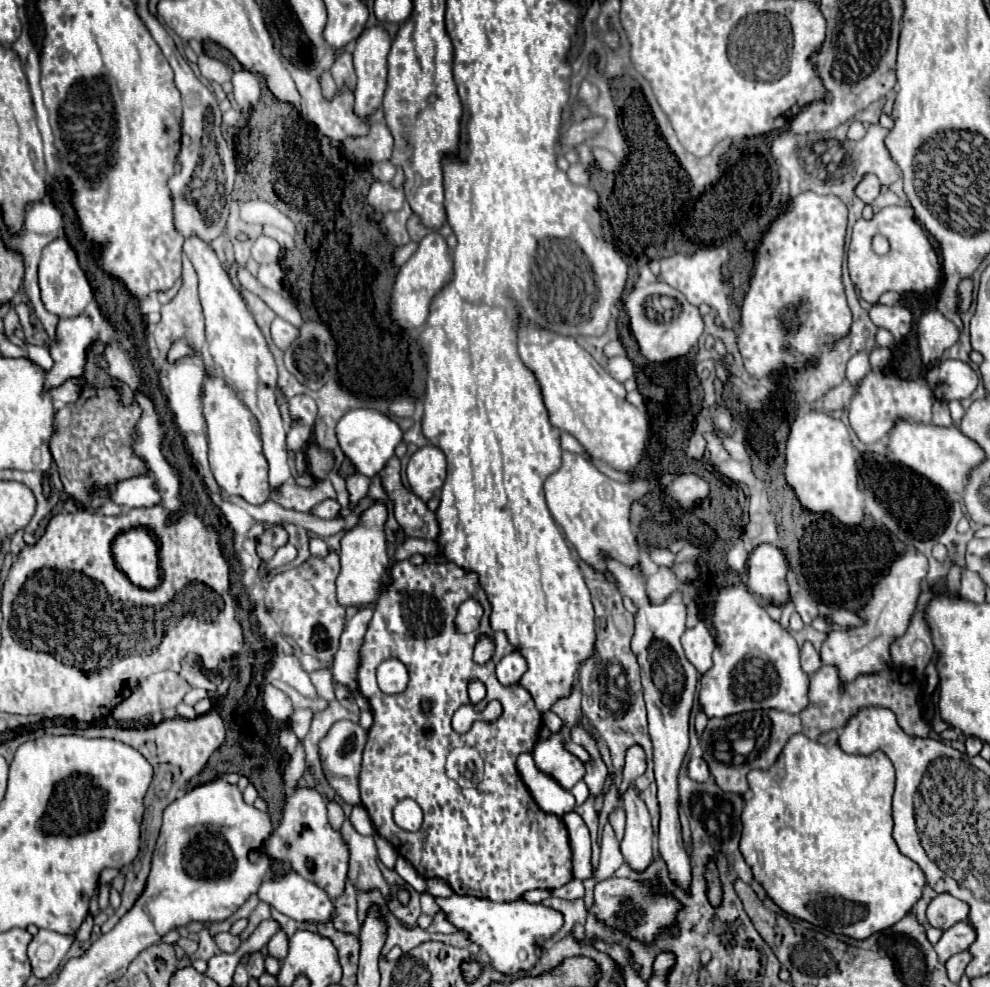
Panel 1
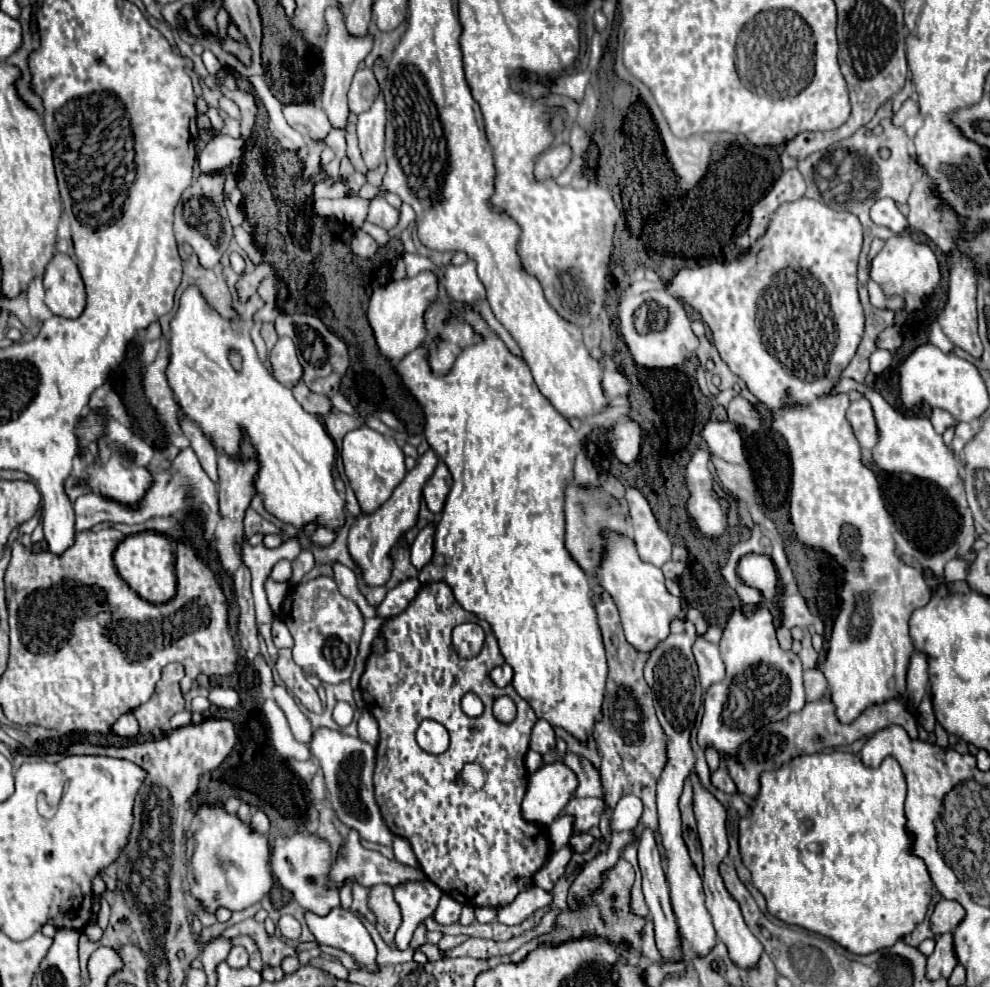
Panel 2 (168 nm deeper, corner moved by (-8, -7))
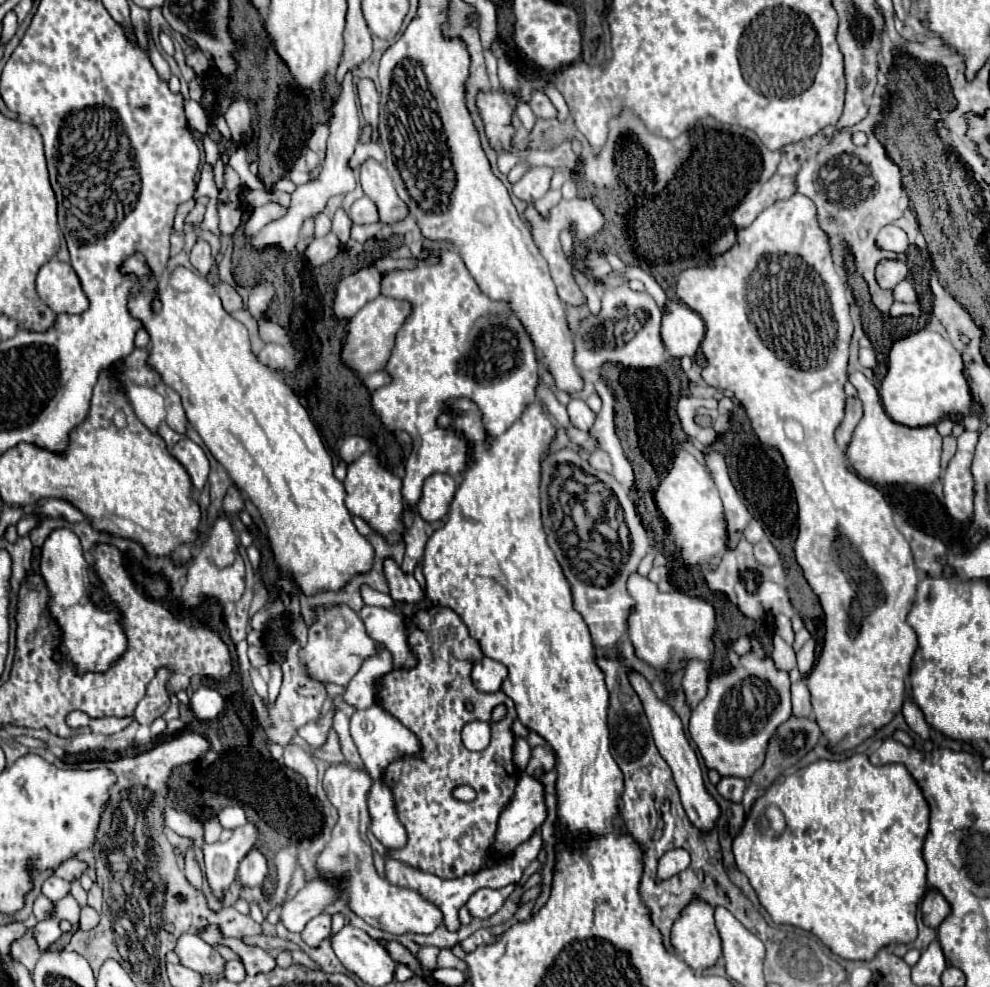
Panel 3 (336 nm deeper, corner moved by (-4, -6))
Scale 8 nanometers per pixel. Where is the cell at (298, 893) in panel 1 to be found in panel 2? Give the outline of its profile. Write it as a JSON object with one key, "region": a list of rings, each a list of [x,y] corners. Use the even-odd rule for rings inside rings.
{"region":[[[334,907],[324,917],[306,911],[304,919],[318,943],[342,949],[356,957],[364,969],[376,971],[376,947],[370,939],[370,933],[352,911]]]}

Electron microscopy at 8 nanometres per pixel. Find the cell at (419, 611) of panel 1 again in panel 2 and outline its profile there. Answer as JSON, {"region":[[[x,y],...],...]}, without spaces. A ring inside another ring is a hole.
{"region":[[[434,581],[420,587],[408,609],[382,625],[380,637],[386,643],[386,651],[370,653],[366,669],[360,677],[362,699],[380,727],[374,771],[374,795],[380,813],[394,835],[410,841],[422,871],[442,893],[454,897],[462,905],[472,907],[510,905],[518,897],[518,893],[534,885],[536,871],[540,871],[552,855],[552,843],[546,827],[530,823],[522,817],[522,799],[528,785],[524,755],[528,751],[530,733],[538,717],[532,707],[528,707],[528,703],[524,703],[520,695],[516,695],[514,687],[500,689],[492,683],[490,671],[492,667],[504,665],[504,655],[500,655],[490,623],[472,615],[470,611],[464,611],[460,603],[456,603],[448,583]],[[466,621],[482,625],[486,641],[476,657],[460,659],[452,647],[450,633],[456,625]],[[468,691],[476,693],[484,703],[484,713],[480,717],[468,717],[460,707],[460,699]],[[500,695],[508,695],[516,703],[516,719],[512,723],[500,723],[492,713],[492,703]],[[424,719],[434,719],[448,729],[450,747],[446,753],[430,755],[418,747],[416,729]],[[468,761],[476,761],[486,769],[488,777],[480,791],[472,791],[460,781],[462,765]]]}

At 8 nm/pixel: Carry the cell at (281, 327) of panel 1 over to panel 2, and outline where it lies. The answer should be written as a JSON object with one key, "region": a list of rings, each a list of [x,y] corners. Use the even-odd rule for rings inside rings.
{"region":[[[280,337],[270,351],[270,365],[274,371],[274,377],[286,385],[292,387],[302,377],[302,367],[298,363],[298,355],[294,351],[294,343],[288,337]]]}

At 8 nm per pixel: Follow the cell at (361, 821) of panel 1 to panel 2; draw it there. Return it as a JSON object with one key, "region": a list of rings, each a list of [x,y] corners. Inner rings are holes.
{"region":[[[350,831],[348,837],[346,837],[346,843],[342,845],[342,849],[338,851],[334,863],[332,863],[332,871],[330,871],[330,885],[334,887],[342,887],[342,881],[346,877],[352,877],[356,879],[360,885],[378,885],[378,883],[386,883],[386,885],[398,885],[406,879],[416,879],[416,881],[424,881],[426,877],[422,875],[422,871],[418,869],[412,869],[412,867],[404,867],[403,864],[398,861],[390,861],[390,859],[380,855],[378,851],[370,851],[370,849],[364,849],[360,845],[360,833],[358,831]]]}

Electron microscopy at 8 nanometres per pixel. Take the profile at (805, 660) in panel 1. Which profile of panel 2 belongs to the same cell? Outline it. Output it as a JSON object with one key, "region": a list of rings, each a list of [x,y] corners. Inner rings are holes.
{"region":[[[808,669],[804,671],[804,687],[806,687],[806,699],[818,701],[828,691],[828,681],[824,679],[824,673],[820,669]]]}

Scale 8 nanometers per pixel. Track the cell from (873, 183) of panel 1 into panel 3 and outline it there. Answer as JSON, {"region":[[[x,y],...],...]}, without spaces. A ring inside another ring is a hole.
{"region":[[[884,226],[878,234],[878,240],[876,240],[876,246],[880,250],[886,250],[886,252],[892,252],[892,254],[904,254],[908,250],[908,238],[906,238],[906,232],[902,228],[896,228],[896,226]]]}

